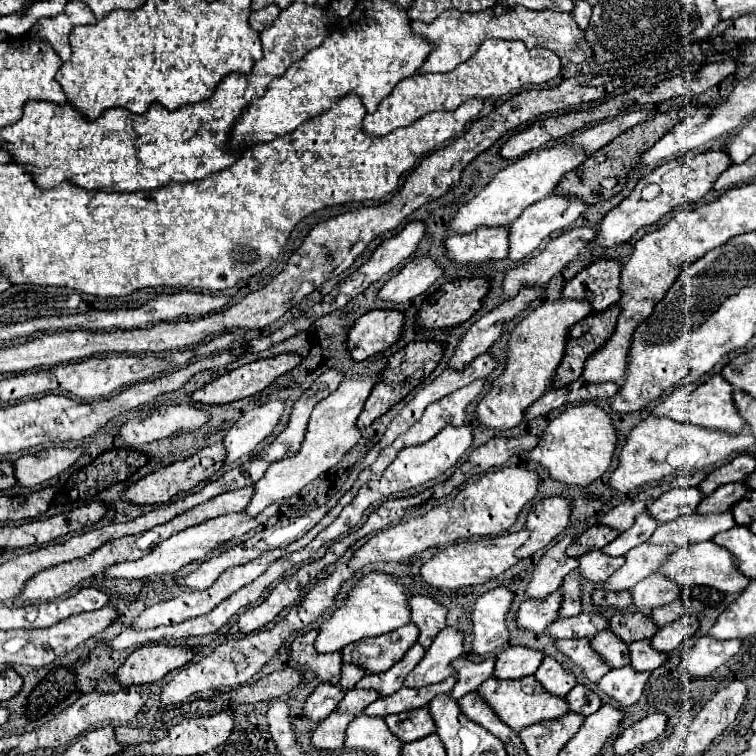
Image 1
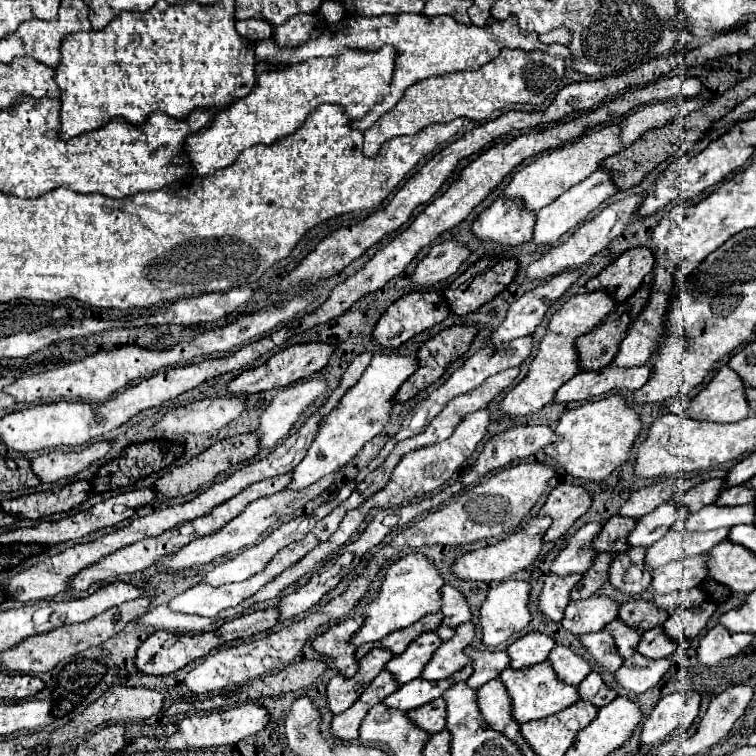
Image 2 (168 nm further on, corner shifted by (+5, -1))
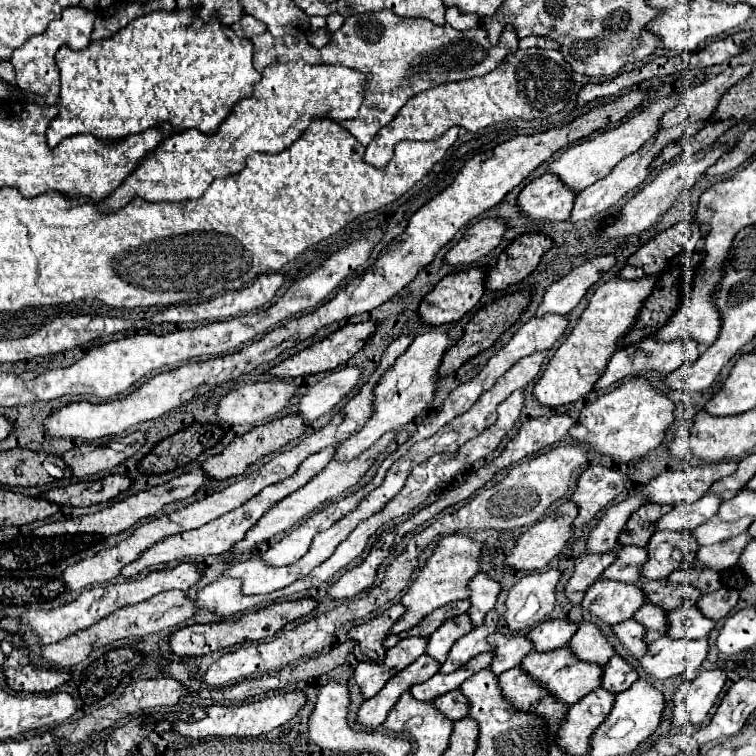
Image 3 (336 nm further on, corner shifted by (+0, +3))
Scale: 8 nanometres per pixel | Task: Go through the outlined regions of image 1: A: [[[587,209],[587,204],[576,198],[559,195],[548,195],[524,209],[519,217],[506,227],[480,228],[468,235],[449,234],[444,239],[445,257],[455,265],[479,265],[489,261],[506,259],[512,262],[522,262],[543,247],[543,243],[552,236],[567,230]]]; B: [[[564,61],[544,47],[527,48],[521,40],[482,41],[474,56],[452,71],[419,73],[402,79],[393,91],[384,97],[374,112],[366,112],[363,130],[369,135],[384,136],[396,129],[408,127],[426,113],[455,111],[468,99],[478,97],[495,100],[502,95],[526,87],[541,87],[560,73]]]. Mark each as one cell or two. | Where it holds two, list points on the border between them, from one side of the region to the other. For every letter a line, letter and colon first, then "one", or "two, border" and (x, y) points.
A: two, border (507, 226), (507, 242), (506, 258)
B: one

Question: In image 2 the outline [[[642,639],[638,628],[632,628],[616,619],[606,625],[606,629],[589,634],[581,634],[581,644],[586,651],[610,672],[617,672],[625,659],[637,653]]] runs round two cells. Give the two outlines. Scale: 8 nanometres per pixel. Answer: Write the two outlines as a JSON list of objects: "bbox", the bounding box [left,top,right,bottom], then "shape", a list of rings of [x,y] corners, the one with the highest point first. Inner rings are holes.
[{"bbox":[606,619,642,659],"shape":[[[616,619],[606,625],[606,630],[612,634],[615,645],[622,659],[628,659],[637,653],[637,646],[642,639],[642,633],[638,628],[632,628],[622,620]]]},{"bbox":[579,629,625,672],"shape":[[[606,629],[599,632],[581,634],[579,640],[581,640],[585,650],[603,668],[610,672],[617,672],[625,661],[625,659],[621,658],[616,648],[614,637]]]}]

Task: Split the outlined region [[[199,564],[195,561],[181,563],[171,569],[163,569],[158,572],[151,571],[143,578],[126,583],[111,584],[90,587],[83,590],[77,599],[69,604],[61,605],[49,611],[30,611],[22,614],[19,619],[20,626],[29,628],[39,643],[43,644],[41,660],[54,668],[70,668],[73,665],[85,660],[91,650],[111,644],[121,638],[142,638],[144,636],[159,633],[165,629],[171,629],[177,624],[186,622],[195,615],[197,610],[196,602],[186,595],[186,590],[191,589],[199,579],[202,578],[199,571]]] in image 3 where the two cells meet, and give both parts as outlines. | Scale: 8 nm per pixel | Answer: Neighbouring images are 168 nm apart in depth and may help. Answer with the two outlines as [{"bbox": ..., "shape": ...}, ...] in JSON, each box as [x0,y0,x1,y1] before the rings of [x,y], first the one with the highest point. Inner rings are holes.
[{"bbox":[19,561,202,645],"shape":[[[195,561],[181,563],[171,569],[163,569],[158,572],[151,571],[143,578],[135,581],[127,581],[126,583],[111,584],[90,587],[83,590],[77,599],[69,602],[69,604],[61,605],[49,611],[30,611],[22,614],[19,619],[20,626],[29,628],[39,643],[46,645],[59,642],[71,634],[78,633],[79,630],[87,629],[89,626],[99,623],[102,618],[106,618],[115,610],[123,608],[123,606],[138,604],[144,602],[151,596],[156,596],[166,590],[184,590],[191,589],[199,579],[202,578],[199,571],[199,564]]]},{"bbox":[41,589,197,668],"shape":[[[174,589],[166,590],[156,596],[147,598],[144,602],[138,604],[123,606],[102,618],[99,623],[89,626],[87,629],[79,630],[78,633],[71,634],[59,642],[43,645],[41,650],[41,660],[54,668],[70,668],[73,665],[85,660],[91,650],[111,644],[121,638],[142,638],[144,636],[159,633],[165,629],[171,629],[177,624],[186,622],[195,615],[197,610],[196,602],[186,595],[186,591]]]}]

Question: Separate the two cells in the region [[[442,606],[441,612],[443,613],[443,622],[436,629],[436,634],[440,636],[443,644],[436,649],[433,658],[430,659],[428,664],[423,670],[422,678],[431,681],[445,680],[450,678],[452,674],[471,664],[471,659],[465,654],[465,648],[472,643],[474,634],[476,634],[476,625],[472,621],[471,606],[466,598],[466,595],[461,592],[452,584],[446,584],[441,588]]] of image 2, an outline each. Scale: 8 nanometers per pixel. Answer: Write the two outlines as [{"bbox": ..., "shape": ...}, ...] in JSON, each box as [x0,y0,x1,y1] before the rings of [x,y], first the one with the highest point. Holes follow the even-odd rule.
[{"bbox":[436,584,472,641],"shape":[[[446,584],[441,588],[443,622],[436,629],[436,634],[442,641],[450,640],[456,635],[458,626],[472,621],[471,606],[466,595],[452,584]]]},{"bbox":[422,621,476,681],"shape":[[[471,621],[458,626],[456,635],[450,640],[443,641],[443,644],[436,649],[433,658],[423,670],[422,678],[431,681],[445,680],[467,664],[471,664],[471,659],[465,654],[465,648],[472,643],[474,634],[476,625]]]}]

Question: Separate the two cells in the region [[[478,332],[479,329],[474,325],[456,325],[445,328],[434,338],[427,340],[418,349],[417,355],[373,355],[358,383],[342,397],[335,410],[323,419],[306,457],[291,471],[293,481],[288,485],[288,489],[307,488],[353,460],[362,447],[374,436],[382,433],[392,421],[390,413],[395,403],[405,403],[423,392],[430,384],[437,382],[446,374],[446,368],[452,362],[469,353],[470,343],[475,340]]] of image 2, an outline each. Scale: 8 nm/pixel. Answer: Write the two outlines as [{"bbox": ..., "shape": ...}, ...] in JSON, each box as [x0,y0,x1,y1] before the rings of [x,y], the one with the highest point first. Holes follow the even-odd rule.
[{"bbox":[393,325,479,403],"shape":[[[456,325],[451,328],[445,328],[439,334],[436,334],[434,338],[427,340],[421,347],[418,349],[417,357],[419,358],[420,366],[418,371],[416,371],[406,383],[402,384],[402,387],[399,388],[397,392],[397,397],[393,398],[395,403],[398,402],[407,402],[419,392],[430,386],[430,384],[435,383],[446,374],[446,368],[452,364],[452,362],[458,360],[458,358],[464,356],[464,354],[469,353],[470,343],[475,340],[475,336],[479,329],[474,325]]]},{"bbox":[288,355,419,489],"shape":[[[373,355],[370,365],[358,383],[342,397],[335,410],[332,410],[330,415],[323,419],[316,439],[309,446],[306,457],[294,468],[294,471],[291,471],[293,481],[288,485],[288,489],[307,488],[311,484],[319,482],[322,477],[333,474],[353,460],[369,440],[382,433],[386,425],[392,421],[390,413],[395,406],[393,398],[397,397],[399,388],[412,374],[418,371],[419,366],[417,355]]]}]

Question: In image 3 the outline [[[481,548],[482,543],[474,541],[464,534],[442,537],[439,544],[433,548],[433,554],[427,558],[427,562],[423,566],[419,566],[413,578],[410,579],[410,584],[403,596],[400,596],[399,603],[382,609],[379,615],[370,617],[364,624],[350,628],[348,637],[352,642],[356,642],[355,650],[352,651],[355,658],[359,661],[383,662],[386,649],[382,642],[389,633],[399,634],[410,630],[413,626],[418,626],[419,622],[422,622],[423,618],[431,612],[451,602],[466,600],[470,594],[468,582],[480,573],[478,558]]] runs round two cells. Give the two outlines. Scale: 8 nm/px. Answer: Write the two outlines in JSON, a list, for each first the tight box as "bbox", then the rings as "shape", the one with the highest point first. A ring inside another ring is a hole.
[{"bbox":[389,534,482,634],"shape":[[[464,534],[442,537],[439,544],[433,548],[433,554],[423,566],[418,567],[403,596],[400,596],[399,604],[405,607],[405,612],[390,628],[389,633],[399,634],[410,630],[413,626],[418,626],[431,612],[451,602],[466,600],[470,594],[468,582],[480,573],[478,558],[481,548],[482,543]]]},{"bbox":[349,603,405,662],"shape":[[[399,603],[382,609],[379,615],[370,617],[364,624],[353,626],[349,630],[349,639],[354,644],[355,658],[359,661],[383,662],[386,649],[382,645],[389,635],[390,628],[402,617],[405,607]]]}]

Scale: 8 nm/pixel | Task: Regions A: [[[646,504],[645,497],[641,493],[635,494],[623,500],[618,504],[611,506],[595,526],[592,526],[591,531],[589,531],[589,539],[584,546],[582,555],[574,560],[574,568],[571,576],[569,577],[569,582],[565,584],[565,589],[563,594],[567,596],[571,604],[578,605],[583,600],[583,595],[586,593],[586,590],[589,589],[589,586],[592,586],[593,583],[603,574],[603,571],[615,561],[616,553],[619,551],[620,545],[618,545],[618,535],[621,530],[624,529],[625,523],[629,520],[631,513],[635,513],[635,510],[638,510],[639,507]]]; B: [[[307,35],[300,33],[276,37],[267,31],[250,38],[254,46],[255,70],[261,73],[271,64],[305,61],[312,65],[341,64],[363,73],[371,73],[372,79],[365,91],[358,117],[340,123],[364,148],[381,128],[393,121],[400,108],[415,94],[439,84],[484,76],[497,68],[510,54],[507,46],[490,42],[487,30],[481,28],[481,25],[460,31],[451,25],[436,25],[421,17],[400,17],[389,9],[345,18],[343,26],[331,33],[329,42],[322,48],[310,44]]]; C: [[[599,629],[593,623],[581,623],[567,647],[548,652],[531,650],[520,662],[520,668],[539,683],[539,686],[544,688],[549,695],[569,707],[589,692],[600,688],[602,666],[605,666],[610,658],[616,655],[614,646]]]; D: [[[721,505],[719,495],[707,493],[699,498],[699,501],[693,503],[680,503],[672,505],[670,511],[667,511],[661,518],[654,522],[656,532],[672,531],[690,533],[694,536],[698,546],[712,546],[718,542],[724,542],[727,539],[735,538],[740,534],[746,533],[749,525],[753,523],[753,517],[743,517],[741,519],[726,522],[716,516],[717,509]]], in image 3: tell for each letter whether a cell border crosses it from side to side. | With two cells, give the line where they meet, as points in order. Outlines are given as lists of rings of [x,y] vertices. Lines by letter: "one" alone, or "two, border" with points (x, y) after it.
A: two, border (617, 544), (610, 551), (582, 555)
B: one
C: two, border (567, 646), (575, 658), (601, 666)
D: two, border (715, 516), (701, 523), (688, 531)

